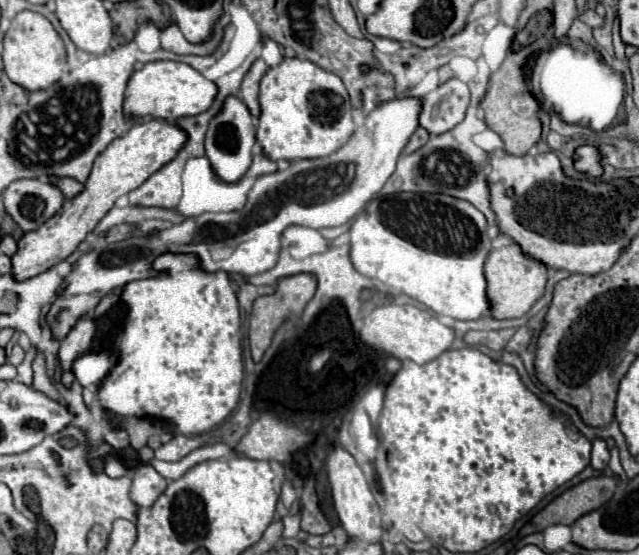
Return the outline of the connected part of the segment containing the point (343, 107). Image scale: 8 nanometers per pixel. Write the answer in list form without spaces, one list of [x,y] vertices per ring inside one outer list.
[[[285,57],[279,65],[269,67],[259,85],[259,105],[257,141],[271,161],[327,157],[355,131],[351,101],[343,81],[307,59]]]

